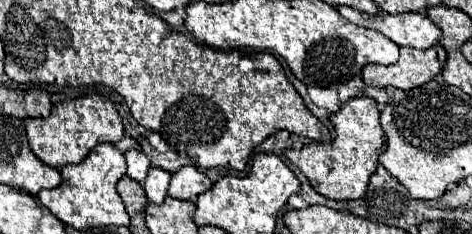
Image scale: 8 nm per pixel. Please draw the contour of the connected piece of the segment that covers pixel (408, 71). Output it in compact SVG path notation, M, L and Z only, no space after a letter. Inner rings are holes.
M441 45L419 51L413 47L403 47L403 55L395 65L367 65L363 67L363 81L369 87L395 87L401 91L413 89L431 81L441 73L447 53Z

